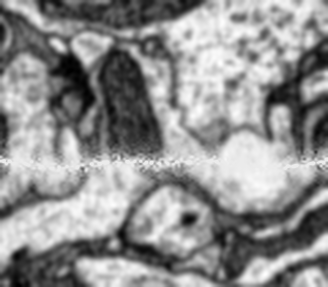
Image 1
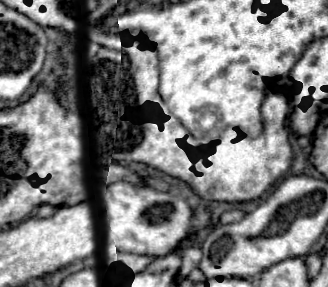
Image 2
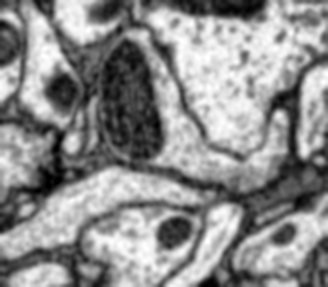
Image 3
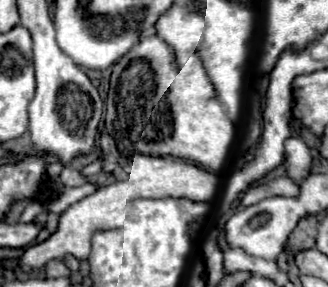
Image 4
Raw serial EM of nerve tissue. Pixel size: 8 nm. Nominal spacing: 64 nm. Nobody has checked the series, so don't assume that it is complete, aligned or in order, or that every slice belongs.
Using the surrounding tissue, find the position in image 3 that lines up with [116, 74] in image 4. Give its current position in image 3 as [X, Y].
[106, 58]

